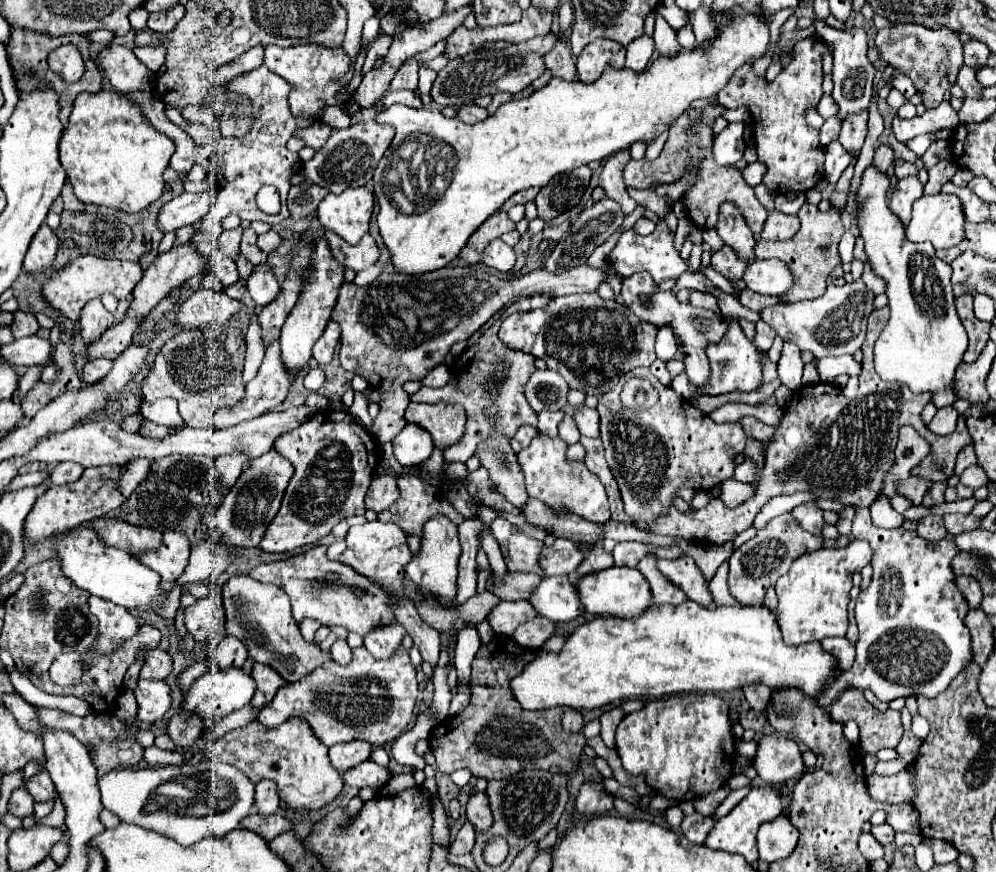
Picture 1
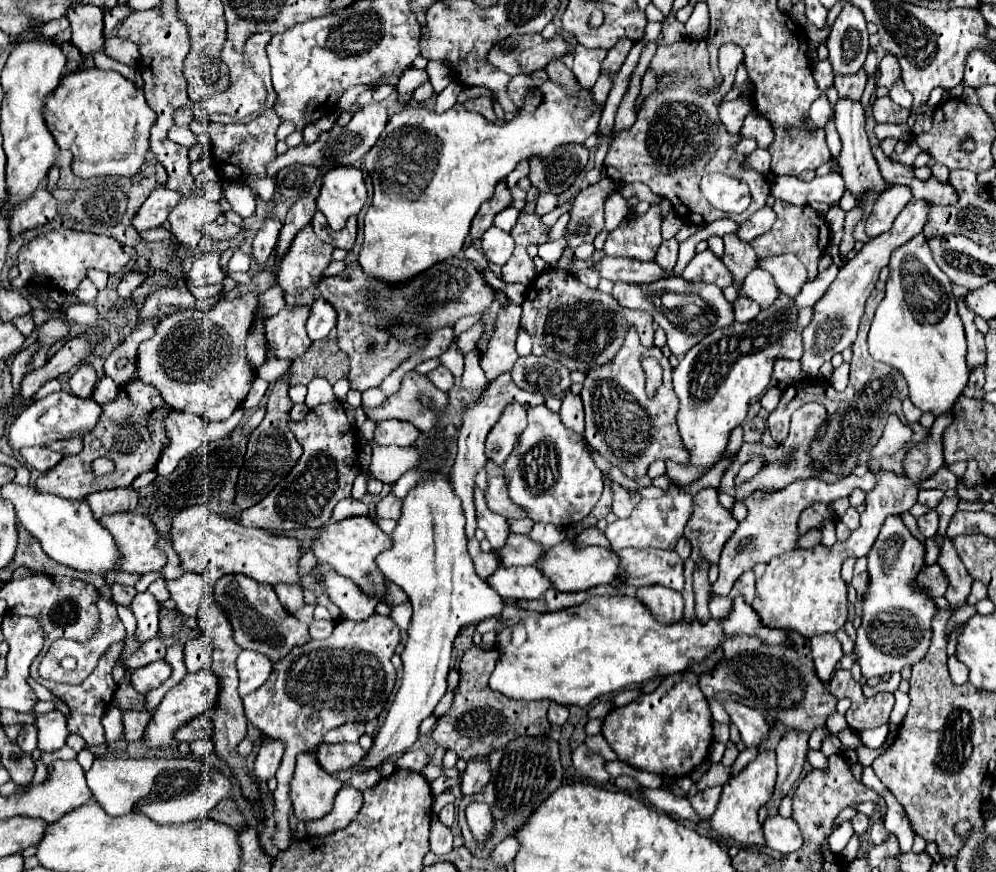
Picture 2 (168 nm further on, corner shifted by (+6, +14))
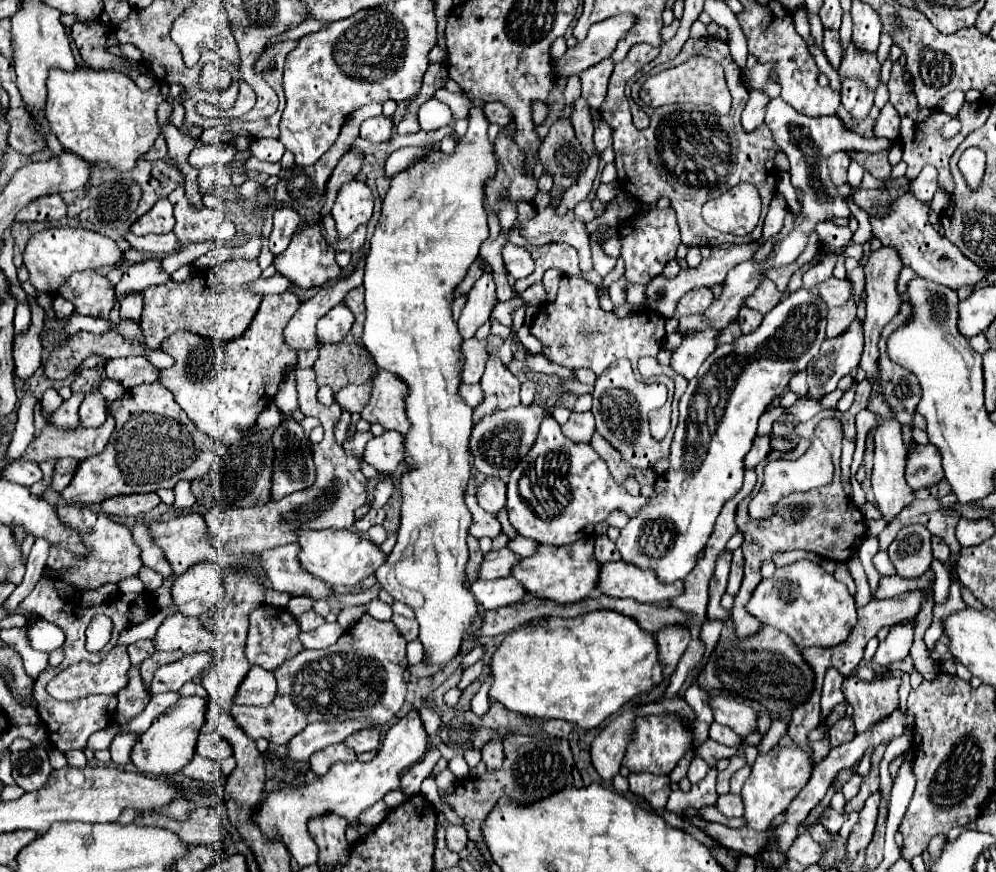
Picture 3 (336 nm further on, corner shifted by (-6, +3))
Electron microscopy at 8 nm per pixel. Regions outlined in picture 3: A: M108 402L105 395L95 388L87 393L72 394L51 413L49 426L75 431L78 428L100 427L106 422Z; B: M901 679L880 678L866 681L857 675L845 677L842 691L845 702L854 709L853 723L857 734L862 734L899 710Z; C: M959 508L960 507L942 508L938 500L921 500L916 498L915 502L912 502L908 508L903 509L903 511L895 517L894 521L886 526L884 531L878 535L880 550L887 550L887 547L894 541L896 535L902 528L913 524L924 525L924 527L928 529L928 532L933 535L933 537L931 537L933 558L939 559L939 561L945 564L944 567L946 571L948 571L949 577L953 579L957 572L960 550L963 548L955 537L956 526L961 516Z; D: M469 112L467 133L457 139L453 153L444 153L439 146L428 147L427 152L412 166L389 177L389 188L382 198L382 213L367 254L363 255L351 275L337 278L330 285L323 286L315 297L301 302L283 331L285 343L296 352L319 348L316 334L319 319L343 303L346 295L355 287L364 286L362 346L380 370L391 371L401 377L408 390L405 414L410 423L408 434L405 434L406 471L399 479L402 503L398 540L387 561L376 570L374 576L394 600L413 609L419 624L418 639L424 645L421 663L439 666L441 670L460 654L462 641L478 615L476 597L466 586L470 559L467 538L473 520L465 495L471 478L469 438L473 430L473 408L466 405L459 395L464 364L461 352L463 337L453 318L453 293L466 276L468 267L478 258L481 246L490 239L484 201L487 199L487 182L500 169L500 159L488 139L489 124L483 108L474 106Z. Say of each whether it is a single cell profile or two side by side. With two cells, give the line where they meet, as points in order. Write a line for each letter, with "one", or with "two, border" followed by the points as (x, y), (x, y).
A: two, border (83, 394), (78, 407), (78, 419), (81, 427)
B: one
C: two, border (933, 536), (935, 534), (939, 535), (947, 544), (949, 556), (945, 564)
D: two, border (364, 257), (364, 271), (363, 284)

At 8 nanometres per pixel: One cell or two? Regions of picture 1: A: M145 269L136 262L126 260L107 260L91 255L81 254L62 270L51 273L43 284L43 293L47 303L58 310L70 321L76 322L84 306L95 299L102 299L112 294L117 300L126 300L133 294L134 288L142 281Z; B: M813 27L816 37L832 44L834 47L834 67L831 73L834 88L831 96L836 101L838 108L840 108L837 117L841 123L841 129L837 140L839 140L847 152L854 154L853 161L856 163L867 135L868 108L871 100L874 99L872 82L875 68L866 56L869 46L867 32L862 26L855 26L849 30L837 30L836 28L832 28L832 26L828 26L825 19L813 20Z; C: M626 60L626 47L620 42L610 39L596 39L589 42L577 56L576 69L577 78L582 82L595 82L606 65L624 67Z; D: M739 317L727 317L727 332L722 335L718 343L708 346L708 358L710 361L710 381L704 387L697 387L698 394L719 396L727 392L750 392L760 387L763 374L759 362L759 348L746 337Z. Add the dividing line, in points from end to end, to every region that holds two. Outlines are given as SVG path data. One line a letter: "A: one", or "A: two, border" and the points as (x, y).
A: one
B: two, border (867, 111), (851, 114), (841, 123)
C: one
D: one

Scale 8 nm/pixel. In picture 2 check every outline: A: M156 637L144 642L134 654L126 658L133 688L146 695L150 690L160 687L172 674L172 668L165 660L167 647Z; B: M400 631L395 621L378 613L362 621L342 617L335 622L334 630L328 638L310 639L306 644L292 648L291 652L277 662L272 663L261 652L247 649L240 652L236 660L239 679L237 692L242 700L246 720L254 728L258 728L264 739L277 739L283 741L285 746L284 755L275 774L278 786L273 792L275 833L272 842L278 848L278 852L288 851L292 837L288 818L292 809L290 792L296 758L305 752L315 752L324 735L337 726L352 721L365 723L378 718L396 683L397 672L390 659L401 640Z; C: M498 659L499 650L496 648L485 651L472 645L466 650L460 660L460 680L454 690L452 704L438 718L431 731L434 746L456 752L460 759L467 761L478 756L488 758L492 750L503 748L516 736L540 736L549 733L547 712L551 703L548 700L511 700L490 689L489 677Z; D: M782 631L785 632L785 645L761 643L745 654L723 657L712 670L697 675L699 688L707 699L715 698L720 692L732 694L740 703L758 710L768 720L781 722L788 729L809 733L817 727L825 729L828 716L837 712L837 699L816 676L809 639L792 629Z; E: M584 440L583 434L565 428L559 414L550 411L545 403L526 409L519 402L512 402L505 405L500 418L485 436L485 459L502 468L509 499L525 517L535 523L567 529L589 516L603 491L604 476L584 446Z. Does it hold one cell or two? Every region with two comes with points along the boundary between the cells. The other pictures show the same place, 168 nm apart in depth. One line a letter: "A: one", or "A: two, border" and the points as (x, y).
A: two, border (164, 659), (154, 660), (130, 672)
B: two, border (272, 663), (271, 671), (265, 681), (256, 689), (241, 697)
C: one
D: one
E: two, border (527, 409), (525, 427), (517, 437), (515, 445), (501, 467)

